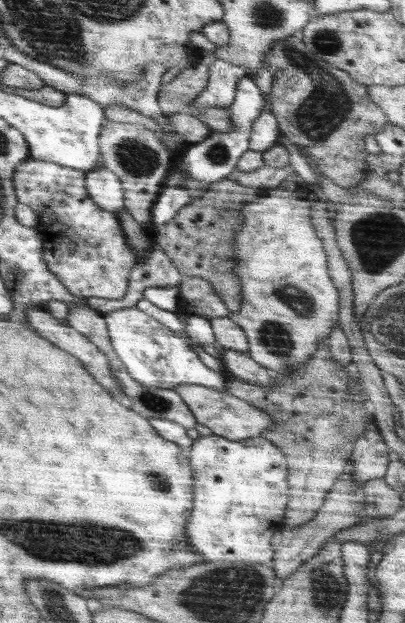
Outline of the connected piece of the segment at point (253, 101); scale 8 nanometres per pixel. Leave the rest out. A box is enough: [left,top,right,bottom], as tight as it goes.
[177,75,264,202]

